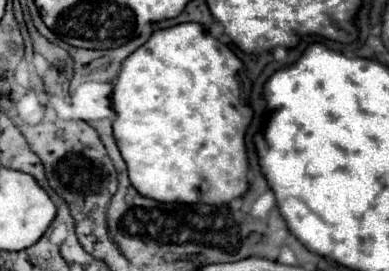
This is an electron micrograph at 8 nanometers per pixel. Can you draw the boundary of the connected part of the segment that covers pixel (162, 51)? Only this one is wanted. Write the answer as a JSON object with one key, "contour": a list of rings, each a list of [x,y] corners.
{"contour":[[[185,22],[153,32],[149,42],[123,62],[111,96],[113,110],[117,112],[113,132],[127,162],[131,184],[139,194],[157,202],[187,204],[207,204],[209,196],[211,200],[215,200],[213,196],[221,196],[221,206],[241,198],[249,190],[245,132],[253,120],[253,108],[245,98],[249,97],[251,88],[251,81],[237,54],[227,44],[213,38],[201,24]]]}

